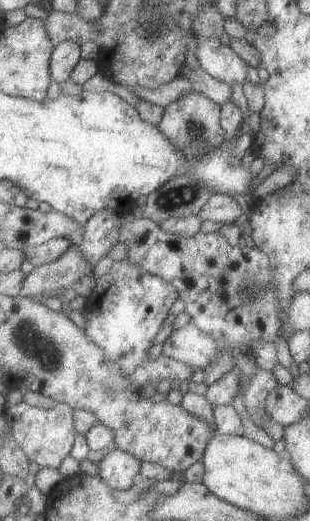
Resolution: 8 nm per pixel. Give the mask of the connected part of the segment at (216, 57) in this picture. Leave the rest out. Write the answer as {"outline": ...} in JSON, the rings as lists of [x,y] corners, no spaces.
{"outline":[[[218,39],[198,42],[196,58],[200,67],[224,83],[242,85],[248,81],[246,79],[247,63],[240,59],[240,56],[230,49],[230,46],[222,45]]]}

